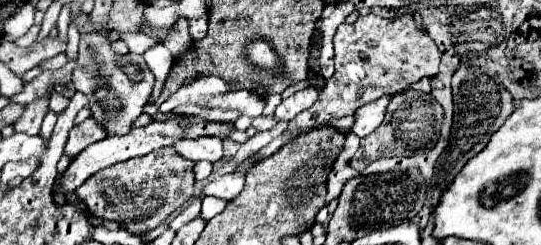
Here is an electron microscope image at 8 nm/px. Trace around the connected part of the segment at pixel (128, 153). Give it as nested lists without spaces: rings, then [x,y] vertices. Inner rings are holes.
[[[193,117],[187,125],[181,125],[179,121],[175,119],[169,119],[169,121],[153,121],[149,123],[147,127],[141,127],[141,129],[133,129],[125,135],[107,135],[105,139],[97,141],[97,143],[91,143],[87,149],[83,149],[79,153],[77,159],[71,161],[71,165],[67,167],[67,171],[63,173],[61,177],[61,183],[59,183],[59,193],[73,193],[81,183],[85,183],[93,173],[105,169],[105,167],[111,167],[115,163],[121,163],[121,161],[127,161],[127,159],[133,159],[133,157],[143,157],[155,149],[161,149],[161,147],[167,147],[167,145],[173,145],[177,143],[179,139],[197,139],[197,137],[219,137],[219,139],[225,139],[231,131],[235,129],[233,123],[213,123],[213,121],[207,121],[207,119],[201,119],[201,117]]]

